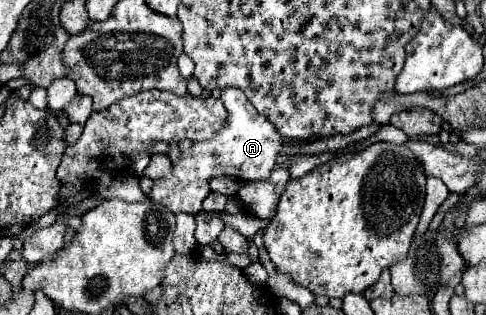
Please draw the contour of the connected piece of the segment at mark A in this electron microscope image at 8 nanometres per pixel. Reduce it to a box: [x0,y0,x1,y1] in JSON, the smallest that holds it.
[151,88,283,214]

